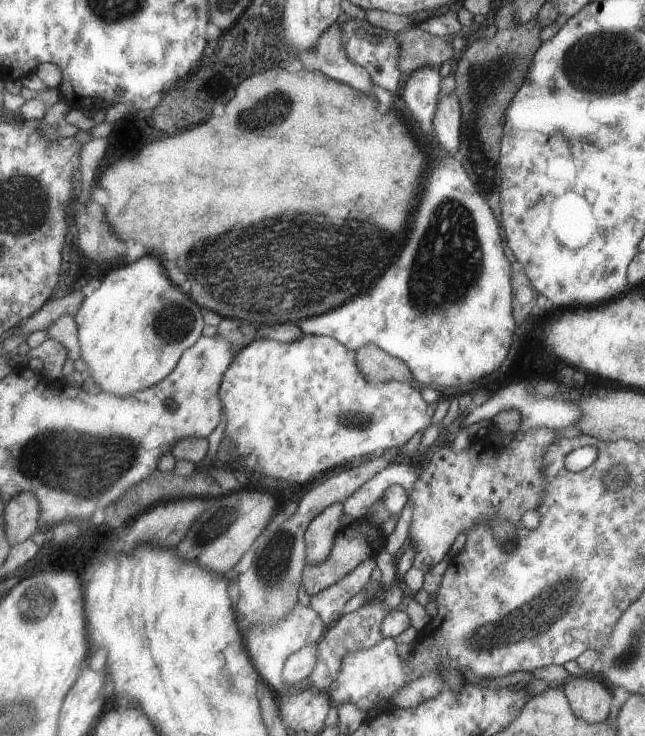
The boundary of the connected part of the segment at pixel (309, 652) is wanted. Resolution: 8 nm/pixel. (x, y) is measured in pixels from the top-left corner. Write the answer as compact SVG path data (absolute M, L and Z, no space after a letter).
M312 642L312 644L302 646L302 649L297 650L285 662L283 683L286 686L291 687L297 682L302 682L312 674L318 662L318 643Z

